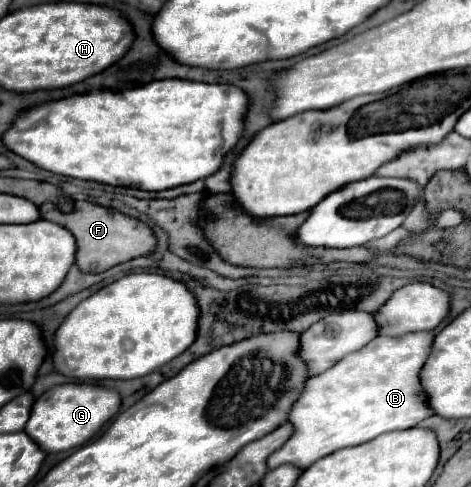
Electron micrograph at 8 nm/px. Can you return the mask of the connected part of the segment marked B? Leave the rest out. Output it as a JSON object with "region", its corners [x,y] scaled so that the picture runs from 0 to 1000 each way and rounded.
{"region":[[[921,682],[803,690],[764,723],[747,723],[713,752],[662,772],[637,830],[620,838],[620,862],[611,862],[624,871],[628,895],[569,940],[567,959],[582,965],[594,953],[628,953],[654,961],[722,920],[773,912],[820,887],[879,879],[913,858],[921,846],[892,784],[892,760],[917,723],[921,694]]]}

